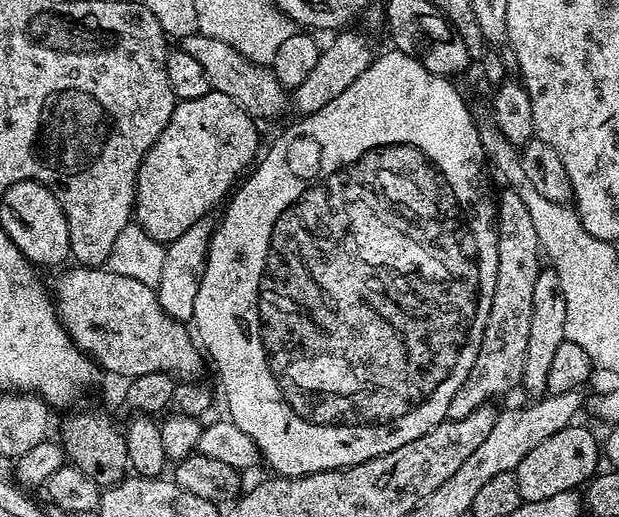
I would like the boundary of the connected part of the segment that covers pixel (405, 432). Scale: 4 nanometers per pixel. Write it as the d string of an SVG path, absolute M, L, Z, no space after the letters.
M390 48L387 54L379 53L364 72L336 100L324 104L320 112L299 117L274 143L266 155L261 155L260 161L245 175L244 181L229 195L225 203L226 215L214 227L214 235L210 241L210 251L206 257L204 268L204 280L200 280L200 296L196 296L196 312L192 319L193 325L198 325L196 330L197 341L205 350L212 361L218 365L222 373L222 390L226 393L226 406L230 409L228 418L234 422L241 432L246 433L255 442L256 448L261 454L261 461L271 466L275 475L283 478L299 478L325 470L339 470L342 466L355 466L364 460L372 460L376 456L384 456L396 448L404 448L404 444L412 444L412 440L420 440L424 432L436 428L440 423L447 421L446 413L448 404L452 404L452 396L456 396L456 388L464 384L472 364L476 360L476 352L480 348L480 340L484 336L484 324L488 324L488 308L492 308L492 292L496 288L496 260L498 259L498 231L496 229L496 202L490 199L491 179L486 179L488 161L484 148L481 146L478 135L479 123L470 115L462 94L453 86L449 77L433 74L424 68L422 62L418 62L412 56L404 52Z

